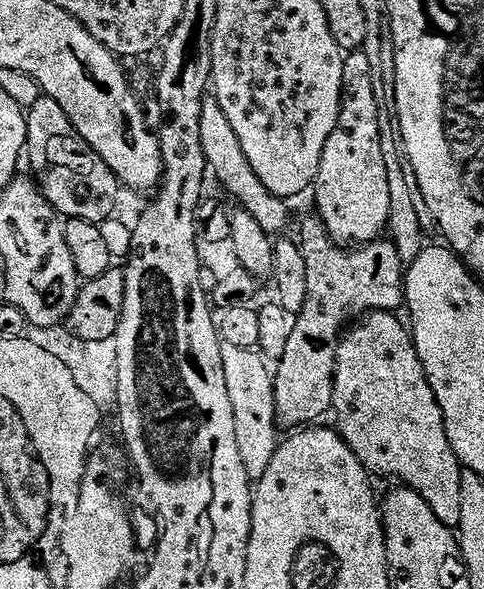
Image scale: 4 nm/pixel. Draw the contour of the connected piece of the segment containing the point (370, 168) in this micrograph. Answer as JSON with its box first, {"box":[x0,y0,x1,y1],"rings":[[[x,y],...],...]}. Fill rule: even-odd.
{"box":[311,49,391,245],"rings":[[[358,49],[345,56],[339,121],[327,137],[311,196],[317,202],[316,214],[338,245],[364,245],[376,243],[386,234],[391,213],[389,192],[379,141],[379,105],[375,105],[375,85],[371,85],[371,61],[367,61],[365,50]]]}

